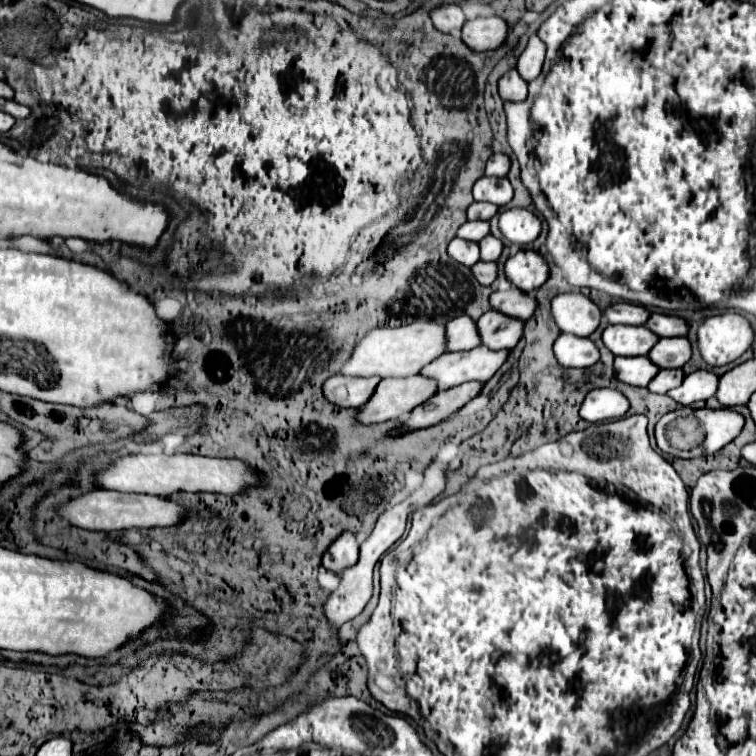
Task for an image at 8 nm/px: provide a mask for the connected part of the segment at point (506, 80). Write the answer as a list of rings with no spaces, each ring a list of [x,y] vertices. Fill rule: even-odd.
[[[509,69],[499,79],[499,95],[503,101],[523,101],[527,97],[527,81],[523,81],[517,69]]]

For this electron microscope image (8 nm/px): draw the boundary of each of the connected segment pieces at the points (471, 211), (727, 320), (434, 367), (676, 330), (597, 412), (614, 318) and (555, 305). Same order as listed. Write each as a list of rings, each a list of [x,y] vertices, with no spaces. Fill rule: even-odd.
[[[471,203],[467,209],[467,219],[469,221],[475,221],[475,219],[489,221],[497,211],[499,211],[499,207],[493,203]]]
[[[723,313],[705,319],[697,331],[699,353],[711,367],[729,365],[753,343],[753,331],[745,317]]]
[[[475,347],[471,351],[443,353],[435,361],[421,369],[421,377],[435,379],[437,389],[445,391],[467,381],[489,381],[495,371],[503,365],[509,351],[491,351],[485,347]]]
[[[653,313],[645,327],[649,327],[657,337],[681,337],[687,335],[687,323],[679,317],[671,317],[671,315],[661,315],[661,313]]]
[[[595,389],[589,391],[579,415],[589,423],[601,423],[609,419],[619,419],[629,411],[629,401],[613,389]]]
[[[615,303],[603,311],[603,319],[609,325],[643,325],[645,317],[651,315],[645,307],[631,303]]]
[[[561,293],[551,301],[551,313],[561,333],[573,333],[577,337],[589,337],[599,321],[599,307],[583,293]]]

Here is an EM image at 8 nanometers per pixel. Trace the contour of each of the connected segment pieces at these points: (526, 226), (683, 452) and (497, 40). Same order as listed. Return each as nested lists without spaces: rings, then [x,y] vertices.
[[[509,209],[499,215],[499,229],[511,243],[529,245],[541,233],[541,221],[527,209]]]
[[[681,407],[677,411],[671,411],[663,415],[655,425],[655,439],[657,447],[673,457],[679,459],[693,459],[693,457],[707,457],[723,449],[727,443],[731,443],[743,427],[743,417],[733,409],[691,409]]]
[[[501,17],[467,19],[461,29],[463,43],[473,51],[497,49],[507,37],[507,23]]]

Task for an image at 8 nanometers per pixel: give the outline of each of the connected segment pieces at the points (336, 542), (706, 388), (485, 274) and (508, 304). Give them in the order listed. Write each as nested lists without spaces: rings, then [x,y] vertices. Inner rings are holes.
[[[343,531],[333,539],[333,543],[323,553],[323,565],[325,565],[325,569],[339,575],[341,569],[355,565],[357,557],[359,557],[357,537],[351,531]]]
[[[693,371],[683,379],[683,383],[671,389],[667,395],[681,405],[693,405],[697,401],[707,401],[717,391],[719,377],[711,371]]]
[[[479,261],[477,265],[471,267],[471,271],[473,271],[475,279],[481,285],[491,285],[495,281],[495,277],[497,277],[497,265],[495,263],[483,263],[483,261]]]
[[[507,289],[507,291],[491,293],[489,303],[491,303],[493,311],[499,311],[507,317],[515,317],[521,321],[529,319],[533,315],[533,309],[535,309],[533,297],[527,293],[521,293],[519,289]]]

